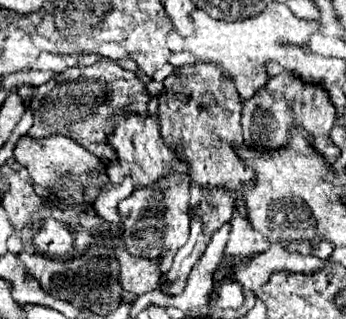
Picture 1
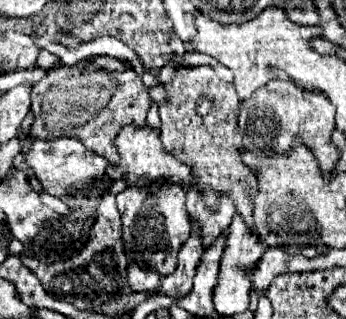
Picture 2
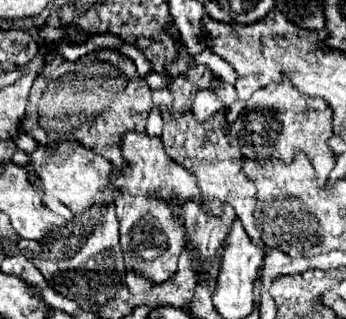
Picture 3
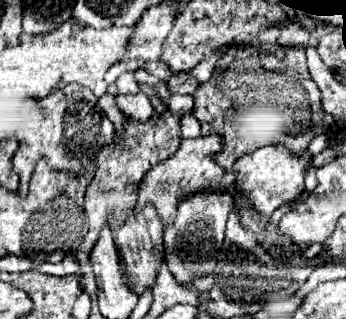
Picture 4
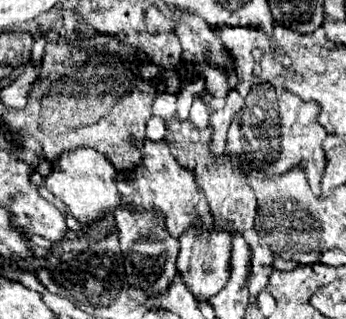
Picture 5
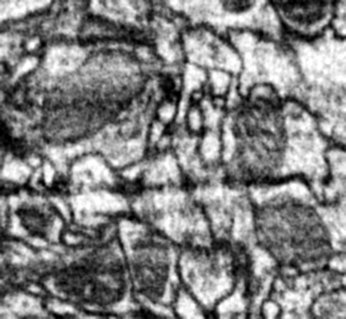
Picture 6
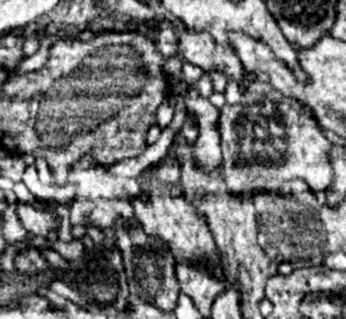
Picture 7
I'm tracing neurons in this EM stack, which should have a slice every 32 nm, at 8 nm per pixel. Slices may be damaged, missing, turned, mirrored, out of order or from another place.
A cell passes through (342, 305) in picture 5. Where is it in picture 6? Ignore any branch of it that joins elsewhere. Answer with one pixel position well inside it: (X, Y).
(335, 310)

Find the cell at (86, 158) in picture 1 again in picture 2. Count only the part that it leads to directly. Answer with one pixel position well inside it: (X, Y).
(63, 166)

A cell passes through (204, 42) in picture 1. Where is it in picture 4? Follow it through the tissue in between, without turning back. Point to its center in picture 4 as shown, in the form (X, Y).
(79, 57)

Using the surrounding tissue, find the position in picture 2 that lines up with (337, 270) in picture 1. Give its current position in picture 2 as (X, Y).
(338, 269)

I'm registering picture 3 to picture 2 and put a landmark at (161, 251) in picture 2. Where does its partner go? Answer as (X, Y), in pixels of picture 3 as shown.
(159, 254)

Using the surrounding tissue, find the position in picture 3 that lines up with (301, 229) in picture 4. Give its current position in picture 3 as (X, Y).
(46, 227)

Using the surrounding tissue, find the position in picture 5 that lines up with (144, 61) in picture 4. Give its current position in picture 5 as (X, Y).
(197, 60)

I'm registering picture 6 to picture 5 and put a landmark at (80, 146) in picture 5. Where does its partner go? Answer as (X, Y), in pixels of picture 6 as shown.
(84, 150)

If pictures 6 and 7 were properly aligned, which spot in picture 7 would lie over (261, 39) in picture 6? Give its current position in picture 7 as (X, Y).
(258, 40)

